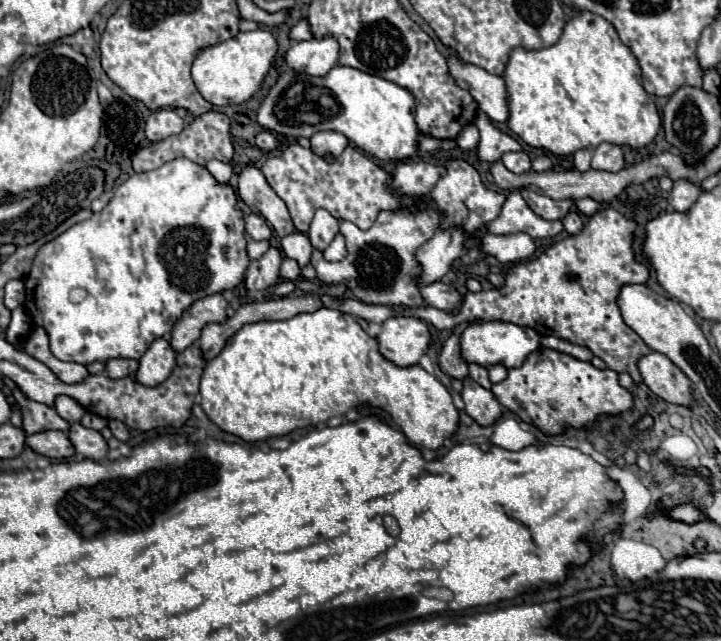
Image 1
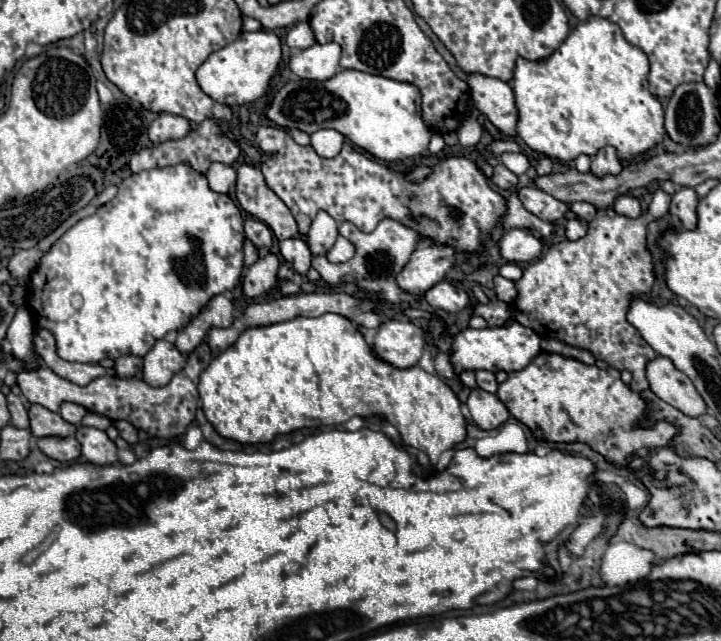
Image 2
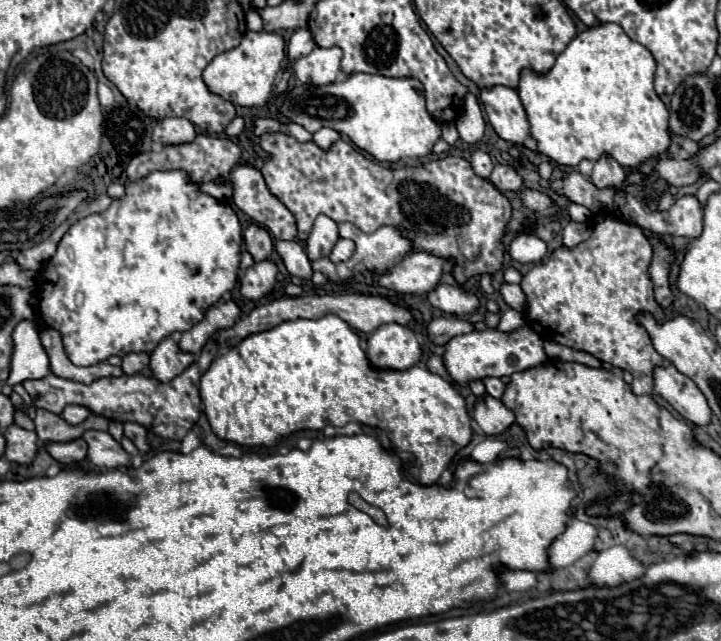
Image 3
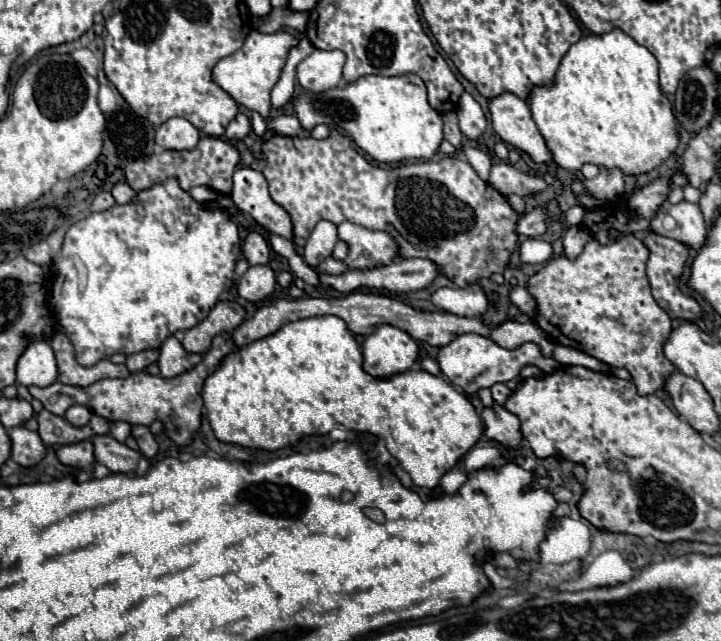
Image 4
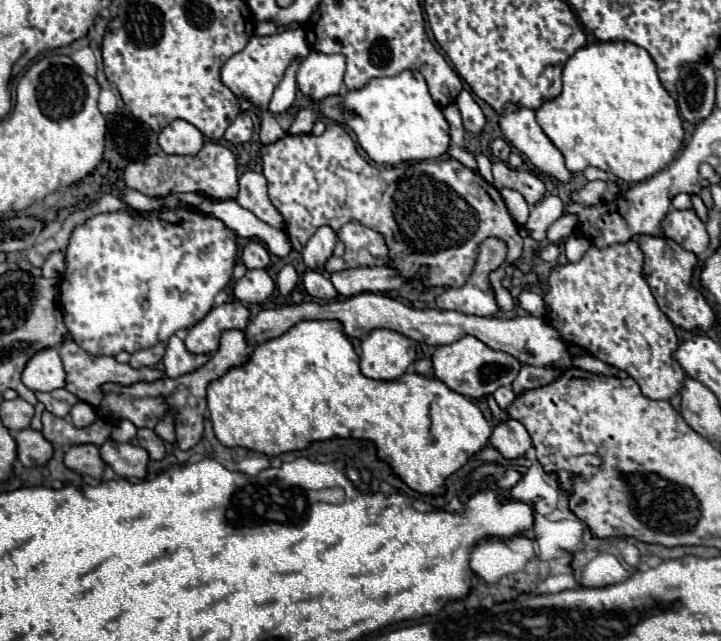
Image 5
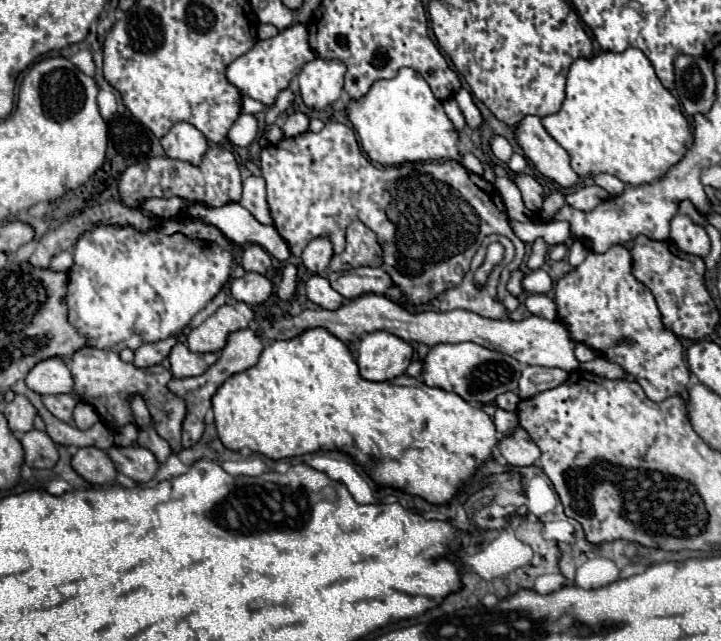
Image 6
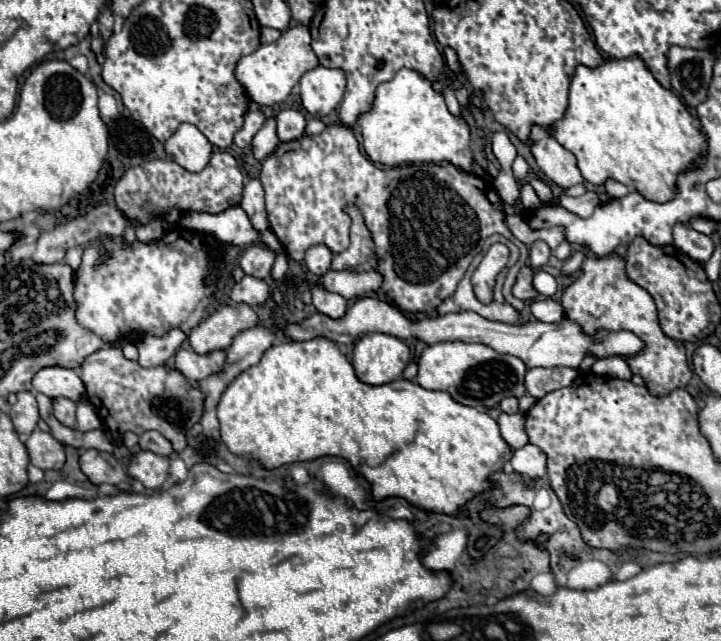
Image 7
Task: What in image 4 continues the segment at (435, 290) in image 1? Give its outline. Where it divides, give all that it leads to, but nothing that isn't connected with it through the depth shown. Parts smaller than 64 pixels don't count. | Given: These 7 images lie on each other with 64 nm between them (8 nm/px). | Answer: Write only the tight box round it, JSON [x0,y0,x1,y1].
[430,284,490,318]

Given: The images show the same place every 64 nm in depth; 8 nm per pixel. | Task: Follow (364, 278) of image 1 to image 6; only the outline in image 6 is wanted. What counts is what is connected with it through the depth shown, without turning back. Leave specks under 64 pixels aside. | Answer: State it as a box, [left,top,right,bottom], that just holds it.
[328,222,382,270]

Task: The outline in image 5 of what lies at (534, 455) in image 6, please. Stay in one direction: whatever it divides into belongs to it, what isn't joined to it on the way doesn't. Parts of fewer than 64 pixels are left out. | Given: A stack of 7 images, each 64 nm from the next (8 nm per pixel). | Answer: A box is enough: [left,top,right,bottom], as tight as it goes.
[490,418,532,458]

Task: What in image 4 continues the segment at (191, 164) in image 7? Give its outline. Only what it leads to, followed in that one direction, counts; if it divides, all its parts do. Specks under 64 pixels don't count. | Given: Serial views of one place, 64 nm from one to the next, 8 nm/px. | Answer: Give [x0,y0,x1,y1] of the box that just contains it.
[156,118,200,150]

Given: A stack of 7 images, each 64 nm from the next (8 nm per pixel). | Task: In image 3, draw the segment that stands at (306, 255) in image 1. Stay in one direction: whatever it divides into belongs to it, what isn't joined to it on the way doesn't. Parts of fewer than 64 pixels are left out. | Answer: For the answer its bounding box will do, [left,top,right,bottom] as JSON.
[276,240,312,280]

